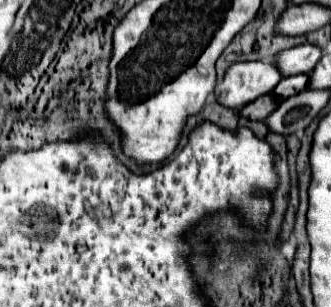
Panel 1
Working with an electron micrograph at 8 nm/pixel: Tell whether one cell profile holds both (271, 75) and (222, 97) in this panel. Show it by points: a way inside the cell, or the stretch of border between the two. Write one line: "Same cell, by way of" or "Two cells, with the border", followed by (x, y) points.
Same cell, by way of (249, 94), (223, 99)

